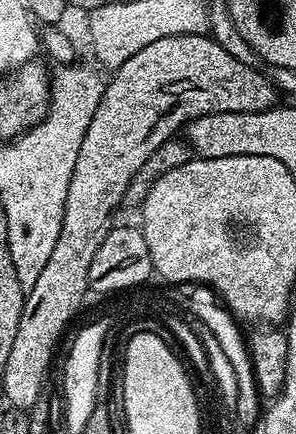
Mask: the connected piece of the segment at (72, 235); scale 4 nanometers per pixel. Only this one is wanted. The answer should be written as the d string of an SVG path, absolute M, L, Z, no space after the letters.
M185 33L184 35L168 35L164 39L156 39L156 43L148 43L148 47L144 47L141 51L136 51L136 55L132 55L132 59L128 59L123 65L117 66L113 70L114 78L106 81L106 90L102 93L100 99L100 107L96 107L96 115L92 119L92 123L88 123L88 131L84 135L84 143L80 143L80 155L76 155L76 167L72 171L72 179L68 183L68 199L64 203L64 219L60 227L60 239L56 241L56 247L52 249L52 256L48 259L48 263L44 265L44 271L40 271L40 279L36 279L36 283L25 294L23 303L23 313L20 315L20 323L17 328L16 337L22 337L22 345L32 351L40 353L46 349L59 348L60 342L63 340L65 329L69 327L70 320L78 313L78 308L82 305L86 293L90 289L90 280L88 279L88 271L92 267L92 259L96 255L96 251L100 247L100 243L104 243L104 239L108 239L111 229L116 224L114 212L118 208L123 208L126 200L126 192L128 191L128 183L132 179L132 175L136 175L136 171L140 171L140 167L144 167L144 162L148 159L148 155L152 155L152 151L156 151L156 147L160 147L160 143L171 140L175 136L174 133L190 124L191 121L200 119L204 115L216 115L217 113L259 113L260 111L268 111L275 108L279 104L280 91L275 87L273 81L265 72L261 73L261 68L249 65L248 63L240 63L240 59L236 59L232 55L228 55L228 51L224 51L224 47L220 47L220 43L215 41L213 36L206 33Z

